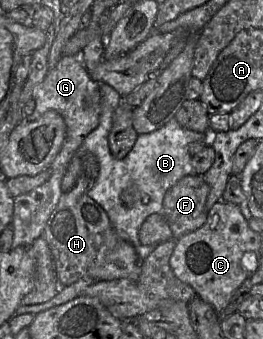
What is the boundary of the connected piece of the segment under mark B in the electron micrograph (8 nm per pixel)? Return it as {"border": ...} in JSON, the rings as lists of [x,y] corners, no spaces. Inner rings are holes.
{"border":[[[100,84],[101,112],[99,125],[90,132],[82,142],[82,150],[89,151],[98,160],[99,175],[87,194],[107,213],[117,234],[129,241],[143,261],[155,248],[153,245],[142,245],[139,241],[139,229],[148,216],[161,213],[163,200],[167,191],[185,176],[195,175],[192,156],[189,154],[190,143],[205,141],[213,132],[199,133],[182,127],[176,118],[171,119],[160,129],[151,133],[138,135],[130,152],[122,160],[115,159],[109,148],[108,136],[112,128],[113,115],[122,96],[111,86]],[[129,185],[136,185],[142,193],[142,205],[125,207],[120,199],[122,191]]]}

